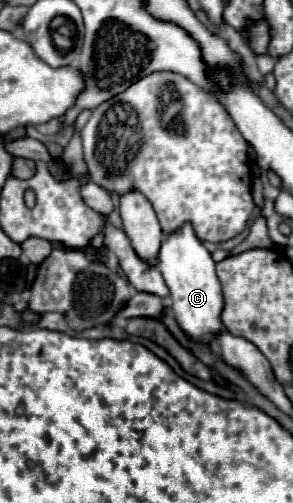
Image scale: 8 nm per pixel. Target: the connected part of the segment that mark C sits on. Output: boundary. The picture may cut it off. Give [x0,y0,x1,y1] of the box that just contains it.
[157,224,225,346]

